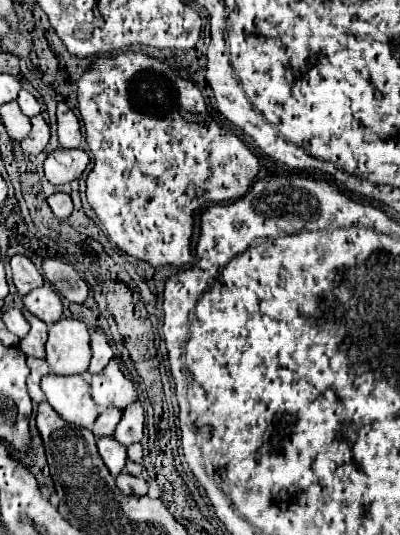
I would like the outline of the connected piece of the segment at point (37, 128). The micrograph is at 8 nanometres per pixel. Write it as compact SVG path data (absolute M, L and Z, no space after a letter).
M36 115L36 117L32 117L32 131L30 131L30 135L20 145L22 145L22 151L24 153L38 155L48 145L48 139L50 139L48 123L44 121L42 115Z

